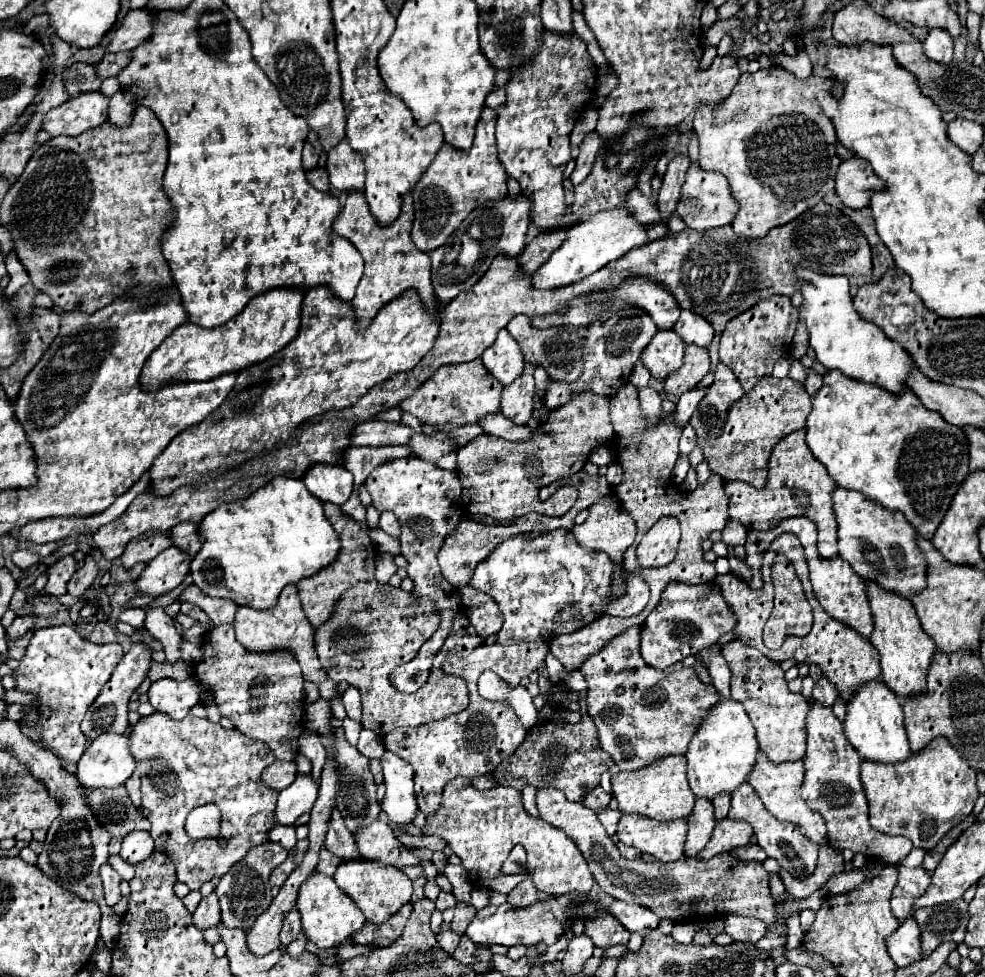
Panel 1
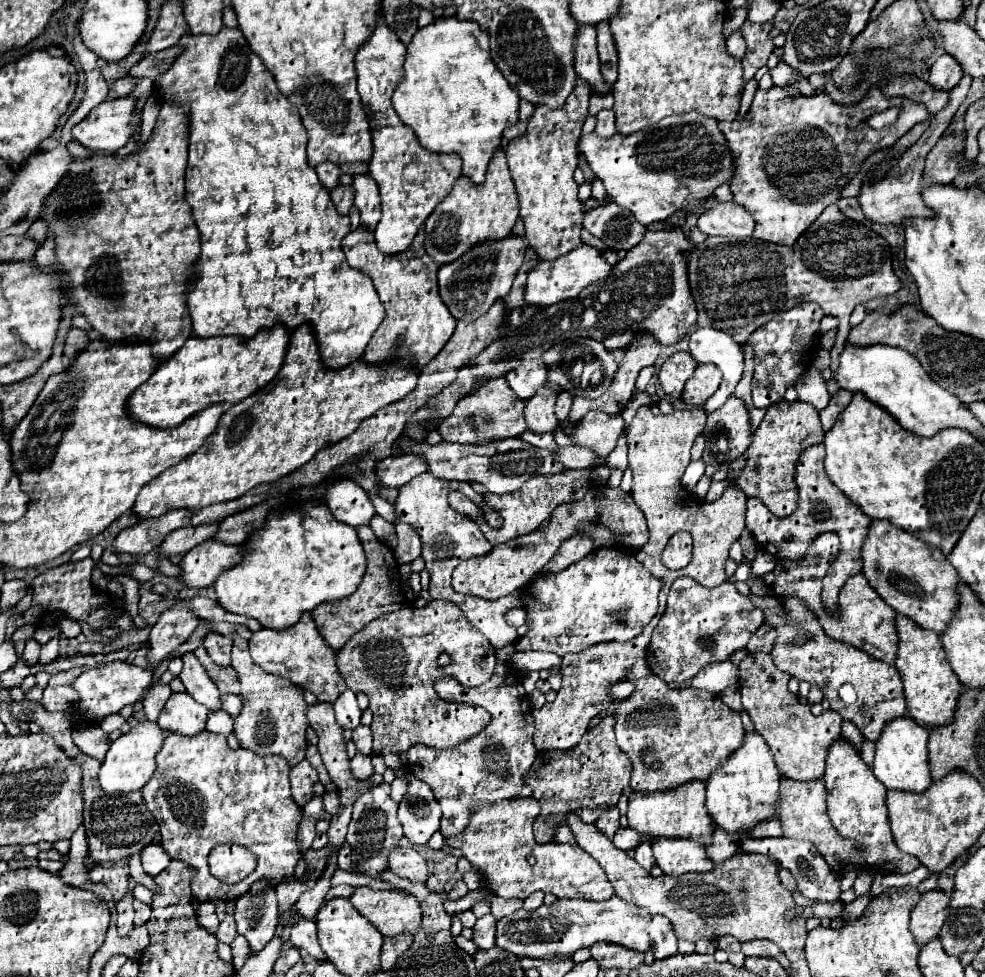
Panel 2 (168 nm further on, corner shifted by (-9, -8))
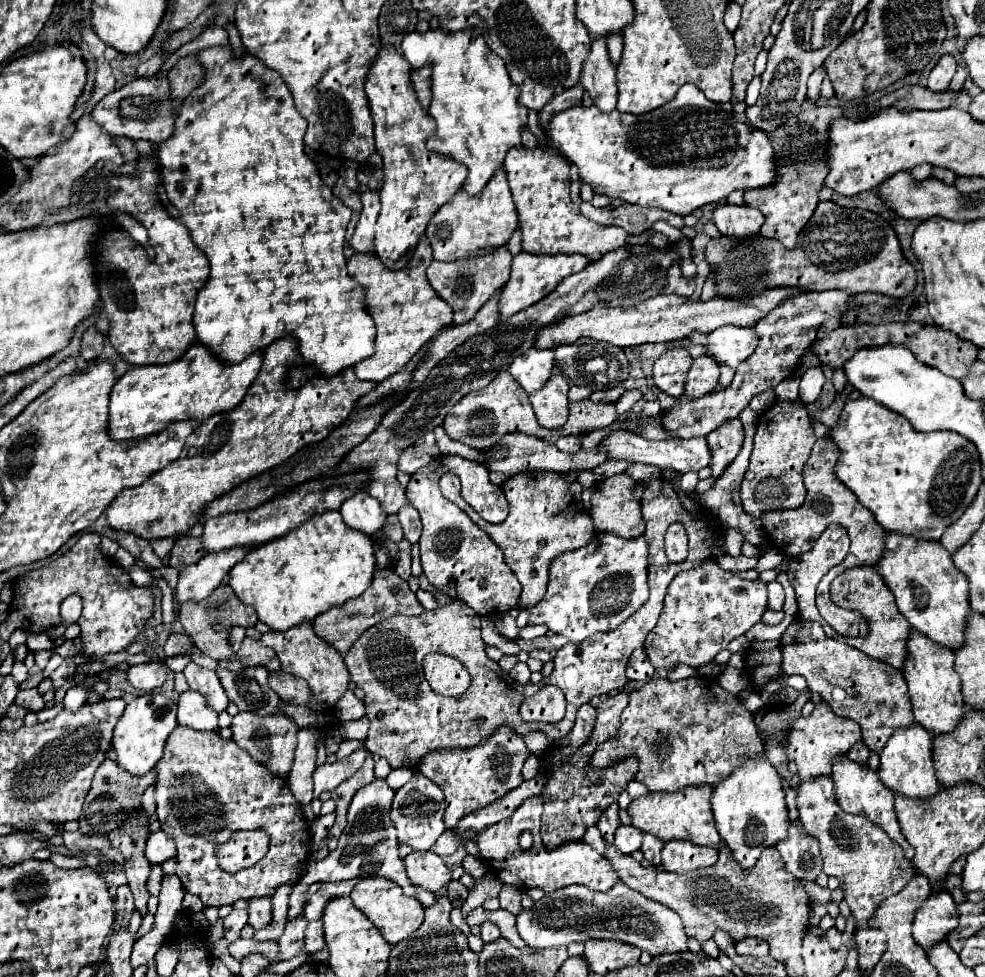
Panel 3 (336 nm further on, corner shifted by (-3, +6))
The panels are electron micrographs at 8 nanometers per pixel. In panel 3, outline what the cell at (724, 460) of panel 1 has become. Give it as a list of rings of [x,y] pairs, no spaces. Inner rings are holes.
[[[776,402],[768,412],[760,416],[750,466],[746,470],[740,490],[740,500],[746,514],[760,518],[762,512],[792,510],[804,504],[806,488],[802,482],[802,468],[810,456],[814,442],[816,438],[812,430],[812,420],[806,412],[806,406],[802,404]]]

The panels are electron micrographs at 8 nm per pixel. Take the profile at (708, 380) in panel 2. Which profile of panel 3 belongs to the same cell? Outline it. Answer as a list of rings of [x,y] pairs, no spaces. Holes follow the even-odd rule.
[[[700,356],[692,362],[692,368],[686,376],[686,396],[688,398],[702,398],[716,390],[720,378],[720,366],[710,356]]]

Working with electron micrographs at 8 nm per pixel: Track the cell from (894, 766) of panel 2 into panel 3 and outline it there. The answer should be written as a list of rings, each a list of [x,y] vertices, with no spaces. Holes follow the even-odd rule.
[[[912,724],[906,730],[898,730],[880,754],[880,780],[890,788],[894,794],[908,796],[908,798],[930,798],[940,790],[940,784],[934,774],[932,764],[932,736],[918,724]]]

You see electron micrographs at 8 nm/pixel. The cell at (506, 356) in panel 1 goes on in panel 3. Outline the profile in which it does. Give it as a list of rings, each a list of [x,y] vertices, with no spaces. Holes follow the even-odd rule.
[[[530,348],[526,354],[514,358],[510,374],[530,394],[546,384],[546,380],[552,376],[552,368],[554,368],[554,350]]]

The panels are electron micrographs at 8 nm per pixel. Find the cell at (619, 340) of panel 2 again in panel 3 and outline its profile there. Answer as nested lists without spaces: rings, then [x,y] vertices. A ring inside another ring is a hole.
[[[770,288],[758,296],[742,298],[742,300],[726,300],[722,296],[714,296],[708,302],[696,302],[690,298],[682,298],[676,294],[670,296],[654,296],[650,300],[642,300],[642,304],[636,304],[634,308],[612,308],[608,304],[598,302],[594,308],[574,314],[574,316],[564,316],[558,322],[550,324],[550,328],[542,328],[538,332],[538,340],[534,340],[536,348],[556,348],[560,344],[574,344],[578,338],[594,338],[600,342],[610,342],[620,348],[628,346],[640,346],[648,342],[672,342],[672,340],[682,340],[688,338],[692,332],[700,334],[710,334],[714,328],[720,326],[744,326],[752,328],[756,326],[758,320],[762,320],[766,314],[770,314],[782,300],[788,300],[788,296],[798,296],[802,292],[808,292],[804,288]]]

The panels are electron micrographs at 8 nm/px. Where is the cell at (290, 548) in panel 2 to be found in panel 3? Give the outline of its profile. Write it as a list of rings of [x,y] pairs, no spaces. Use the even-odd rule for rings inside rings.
[[[326,512],[322,516],[312,516],[308,522],[288,532],[286,536],[276,538],[260,546],[258,550],[248,552],[248,556],[230,570],[228,582],[244,604],[256,608],[260,622],[268,624],[272,630],[282,632],[302,622],[312,622],[318,614],[362,596],[362,592],[366,592],[370,580],[374,578],[374,570],[376,570],[376,556],[372,548],[372,538],[362,532],[350,530],[344,524],[340,512]]]

